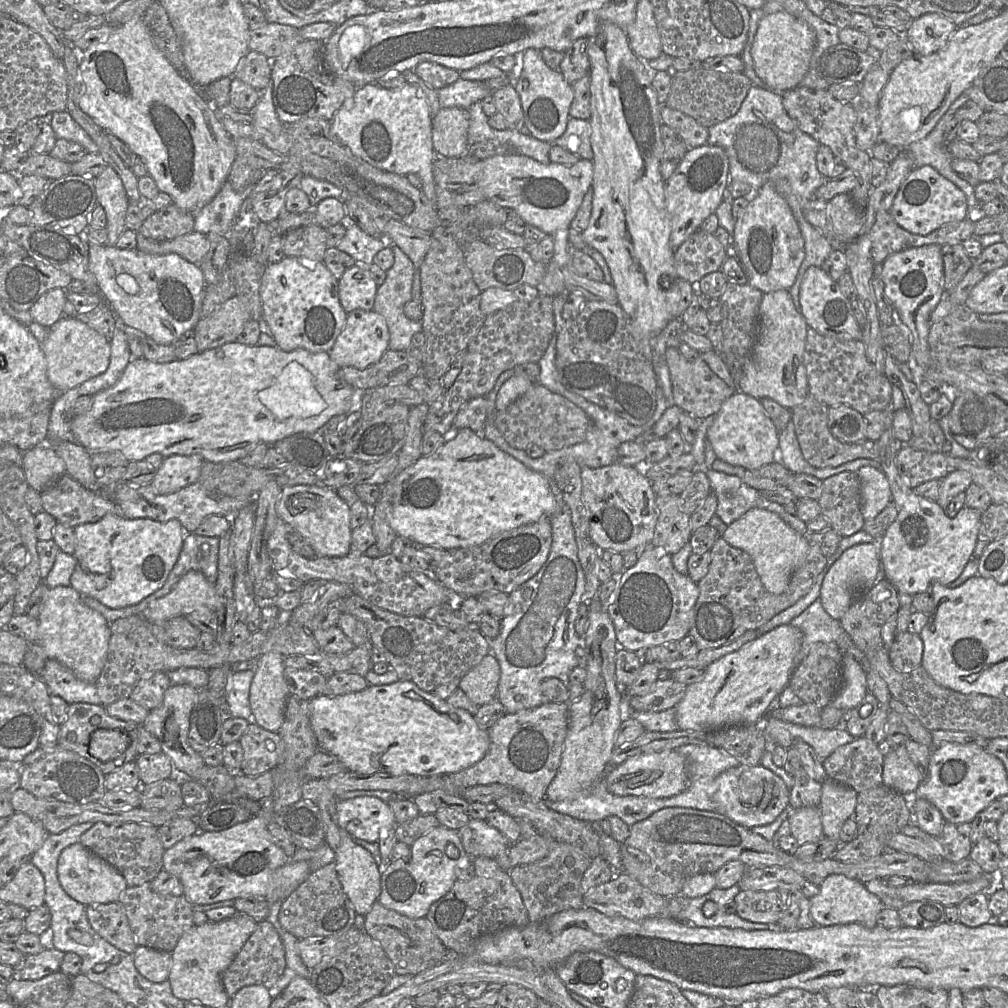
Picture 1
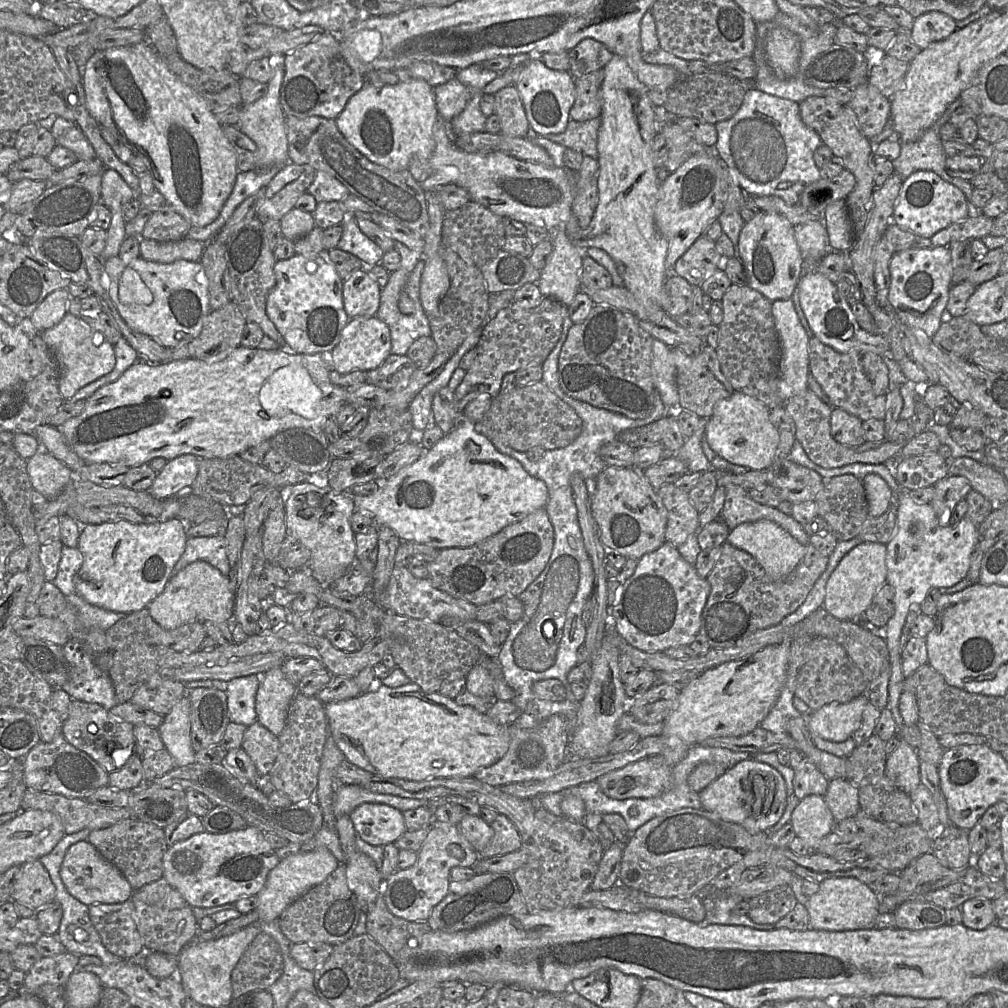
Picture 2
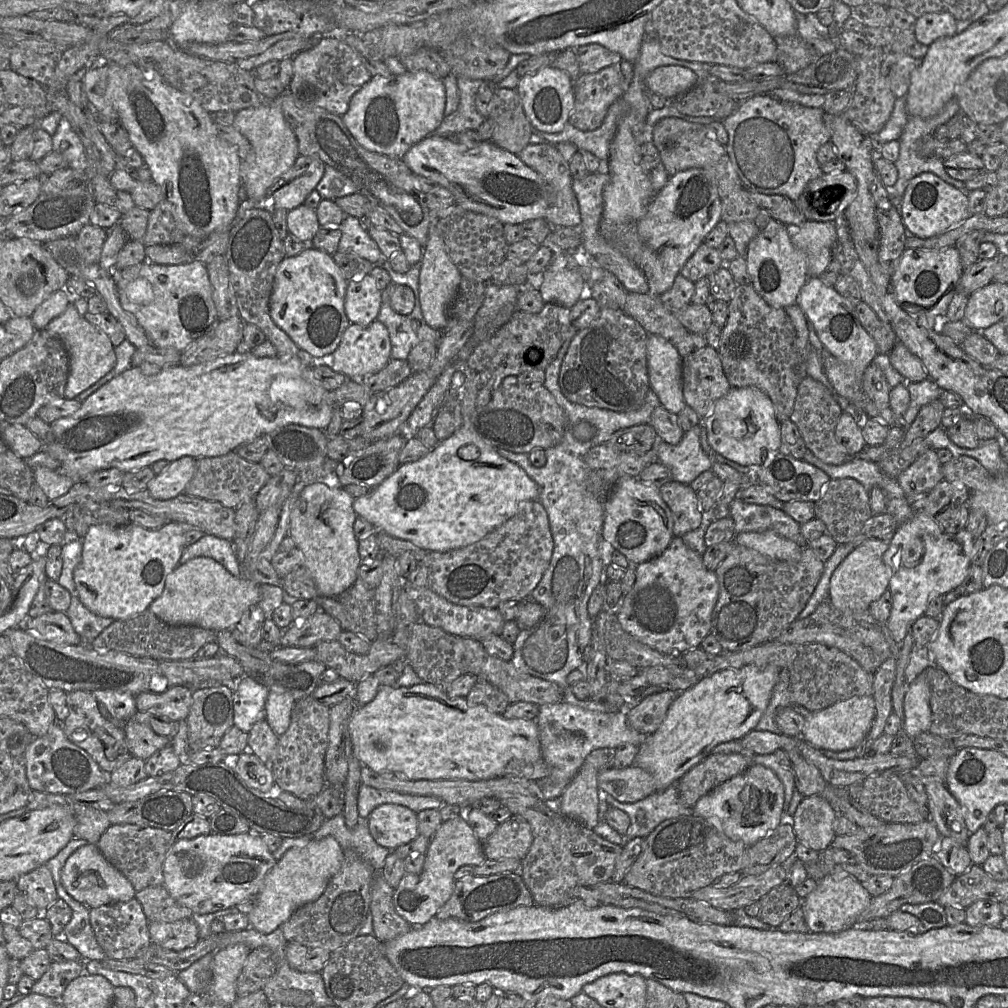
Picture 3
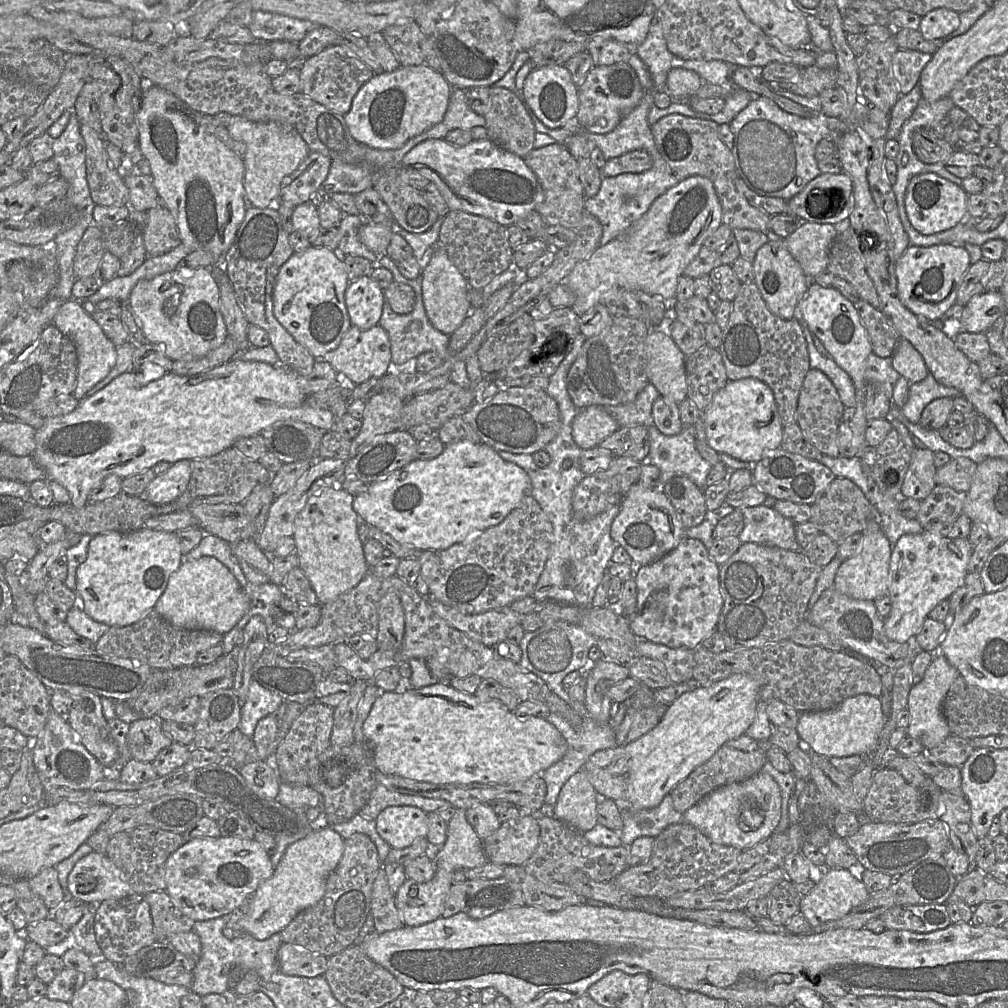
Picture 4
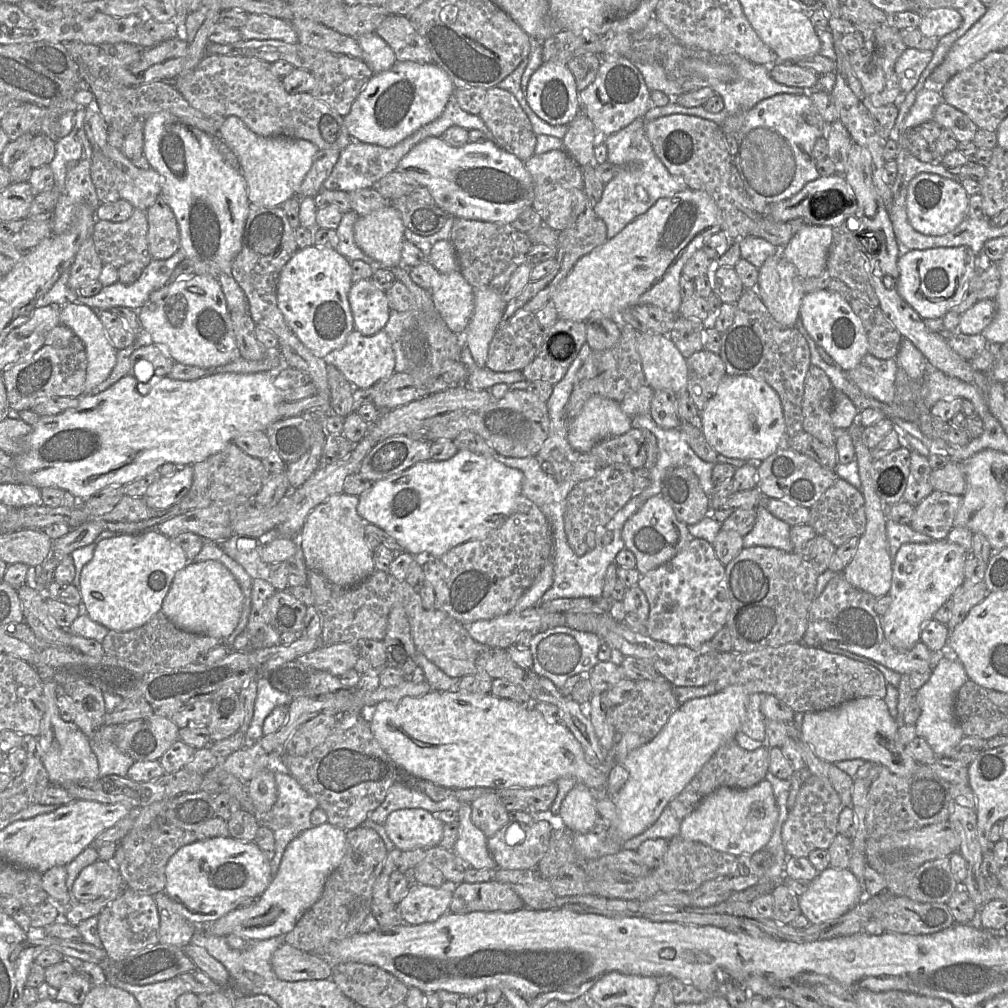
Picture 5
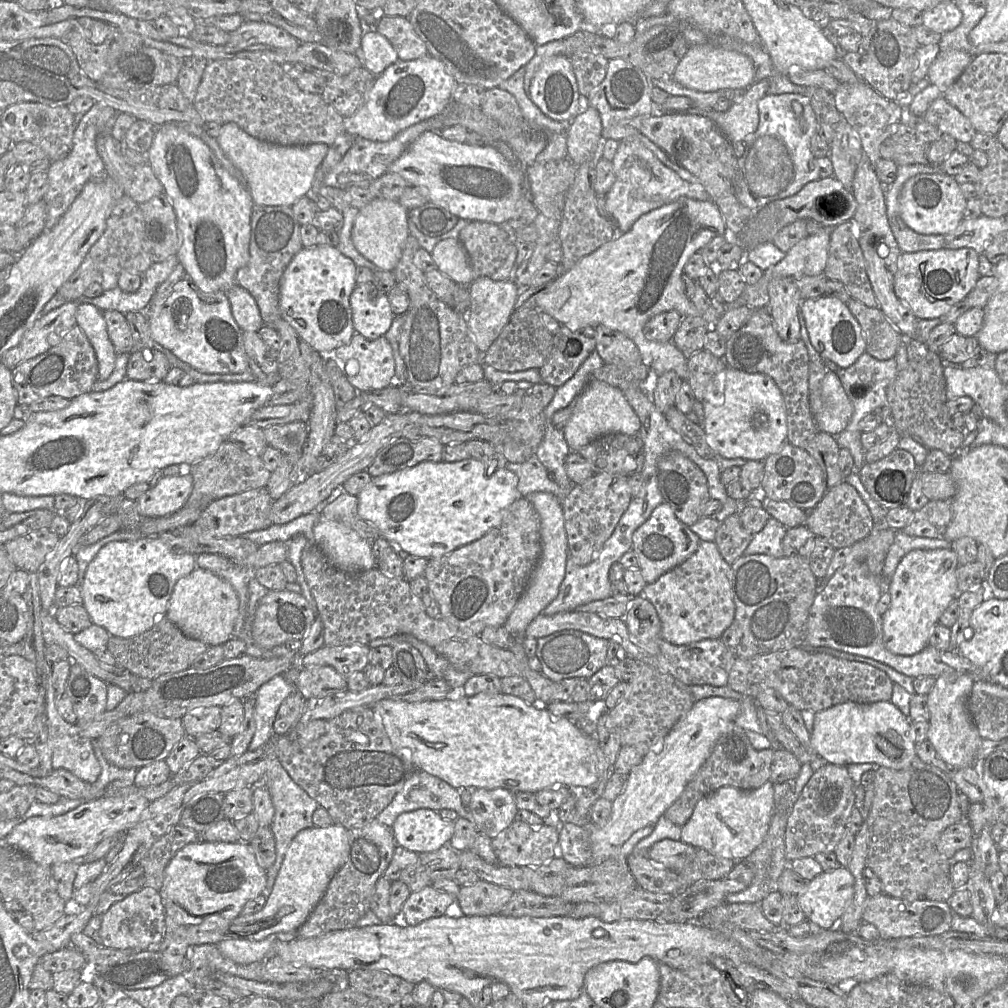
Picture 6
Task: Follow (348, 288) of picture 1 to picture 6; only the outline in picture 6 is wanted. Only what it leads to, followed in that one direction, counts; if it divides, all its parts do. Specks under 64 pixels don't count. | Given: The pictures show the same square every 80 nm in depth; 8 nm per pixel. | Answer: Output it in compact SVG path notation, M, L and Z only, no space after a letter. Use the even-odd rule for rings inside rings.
M371 282L357 284L350 296L350 306L355 333L368 340L385 336L394 319L387 294Z

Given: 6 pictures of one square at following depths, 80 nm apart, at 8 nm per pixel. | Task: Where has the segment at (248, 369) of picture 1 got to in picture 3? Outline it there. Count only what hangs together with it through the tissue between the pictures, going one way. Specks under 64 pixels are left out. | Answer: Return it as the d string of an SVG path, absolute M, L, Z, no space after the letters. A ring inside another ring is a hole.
M243 348L234 354L221 357L203 365L189 368L176 365L162 368L159 373L154 375L145 374L142 371L141 366L132 366L130 369L116 376L99 388L84 402L81 402L82 405L80 409L74 414L50 423L51 432L49 433L49 442L46 442L45 445L43 445L42 450L45 450L50 456L58 460L60 463L59 471L76 483L84 482L85 478L93 472L109 468L118 468L124 472L129 472L144 467L151 467L151 465L159 460L166 460L171 463L184 456L191 456L195 459L201 457L222 456L230 451L234 451L243 443L250 442L279 427L289 424L325 430L332 419L334 406L331 404L329 391L327 391L322 386L320 380L317 379L313 367L314 366L306 366L303 364L299 357L280 358L277 356L271 358L259 358L254 356L250 351L243 350Z

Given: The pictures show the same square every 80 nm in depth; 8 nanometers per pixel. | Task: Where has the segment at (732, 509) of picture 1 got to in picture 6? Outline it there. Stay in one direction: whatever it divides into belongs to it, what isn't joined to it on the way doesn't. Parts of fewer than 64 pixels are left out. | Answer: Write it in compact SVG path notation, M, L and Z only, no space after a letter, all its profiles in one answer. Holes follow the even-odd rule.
M770 517L764 528L753 535L744 555L766 554L775 558L784 557L782 540L787 528L778 520Z

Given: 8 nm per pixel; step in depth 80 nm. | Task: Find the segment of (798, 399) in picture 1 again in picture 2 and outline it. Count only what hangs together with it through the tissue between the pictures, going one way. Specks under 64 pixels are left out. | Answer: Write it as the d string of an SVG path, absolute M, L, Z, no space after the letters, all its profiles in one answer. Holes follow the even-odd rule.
M791 298L775 300L771 307L781 346L778 387L780 396L786 402L789 398L804 393L808 389L809 337Z

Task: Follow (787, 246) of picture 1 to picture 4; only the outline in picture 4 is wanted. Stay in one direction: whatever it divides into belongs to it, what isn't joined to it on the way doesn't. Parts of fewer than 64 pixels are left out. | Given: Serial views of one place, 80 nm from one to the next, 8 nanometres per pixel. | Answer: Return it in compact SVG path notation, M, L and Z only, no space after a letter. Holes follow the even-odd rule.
M771 237L758 249L752 265L754 283L770 311L782 319L793 319L795 309L804 298L811 280L789 252L786 240Z

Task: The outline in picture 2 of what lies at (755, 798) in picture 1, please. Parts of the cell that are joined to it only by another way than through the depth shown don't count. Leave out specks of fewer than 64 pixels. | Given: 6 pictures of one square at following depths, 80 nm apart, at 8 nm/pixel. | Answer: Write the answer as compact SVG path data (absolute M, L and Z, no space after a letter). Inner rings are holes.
M752 757L728 768L700 792L702 809L743 826L752 834L766 832L781 818L788 803L785 781L772 766Z

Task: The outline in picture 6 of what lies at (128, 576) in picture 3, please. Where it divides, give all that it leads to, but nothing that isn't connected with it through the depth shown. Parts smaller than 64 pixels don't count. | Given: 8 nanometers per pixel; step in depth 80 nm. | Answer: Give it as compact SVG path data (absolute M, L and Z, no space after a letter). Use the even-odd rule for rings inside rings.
M159 538L112 541L103 546L90 562L81 587L82 605L93 624L103 627L111 636L130 638L151 629L160 616L166 616L174 586L179 579L196 569L194 554L175 554Z

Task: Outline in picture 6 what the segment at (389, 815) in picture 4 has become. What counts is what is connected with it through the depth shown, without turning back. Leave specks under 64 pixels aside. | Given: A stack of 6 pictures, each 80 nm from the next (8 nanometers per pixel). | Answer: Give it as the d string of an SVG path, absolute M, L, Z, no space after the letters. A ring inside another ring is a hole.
M422 808L400 814L391 829L397 846L421 854L446 845L453 835L454 822Z

